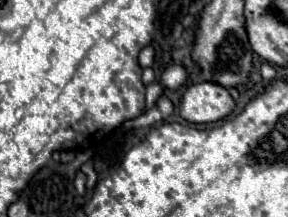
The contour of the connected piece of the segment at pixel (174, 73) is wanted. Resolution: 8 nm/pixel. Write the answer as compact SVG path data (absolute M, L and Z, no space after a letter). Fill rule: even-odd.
M174 65L174 67L168 67L164 73L162 73L162 85L168 89L168 91L176 91L186 79L186 73L184 73L184 67L180 65Z

